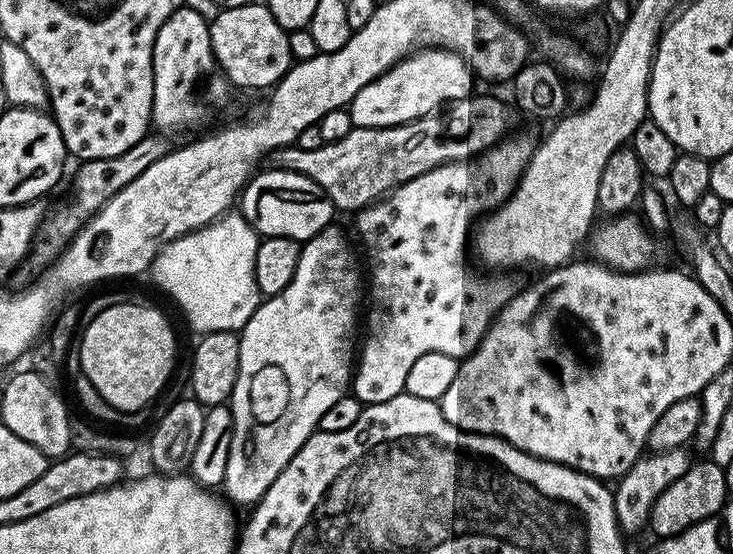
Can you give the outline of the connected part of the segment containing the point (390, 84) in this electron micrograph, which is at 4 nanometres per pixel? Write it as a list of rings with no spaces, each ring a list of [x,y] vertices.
[[[421,48],[374,78],[374,82],[362,86],[347,109],[357,128],[409,124],[423,116],[439,113],[449,102],[467,100],[474,92],[472,80],[472,69],[457,52],[445,48]]]

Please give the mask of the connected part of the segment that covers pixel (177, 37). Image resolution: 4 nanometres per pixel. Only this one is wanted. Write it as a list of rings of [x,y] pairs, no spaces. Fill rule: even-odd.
[[[191,6],[170,14],[154,42],[152,123],[161,133],[184,132],[208,120],[228,100],[230,85],[210,42],[209,21]],[[160,127],[160,128],[159,128]]]

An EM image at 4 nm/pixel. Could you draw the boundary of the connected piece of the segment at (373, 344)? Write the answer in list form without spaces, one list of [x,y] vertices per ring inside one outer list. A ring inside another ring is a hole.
[[[509,134],[494,147],[470,160],[443,164],[418,178],[410,178],[402,186],[389,192],[382,200],[376,200],[355,213],[356,232],[364,243],[368,255],[366,272],[372,275],[372,301],[368,304],[368,329],[363,329],[364,345],[359,345],[358,359],[350,385],[351,395],[367,406],[386,402],[400,395],[406,386],[406,373],[422,354],[450,354],[457,358],[470,355],[488,333],[488,327],[496,321],[496,315],[516,297],[518,283],[512,274],[485,274],[475,272],[464,261],[464,251],[470,248],[470,233],[485,214],[499,208],[509,194],[516,189],[530,158],[537,146],[528,136]]]

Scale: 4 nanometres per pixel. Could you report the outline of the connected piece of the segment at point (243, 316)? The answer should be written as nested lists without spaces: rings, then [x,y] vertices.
[[[232,210],[205,228],[171,240],[154,258],[150,276],[184,311],[196,334],[218,330],[239,333],[262,302],[254,278],[254,262],[260,241],[252,223],[239,211]]]

